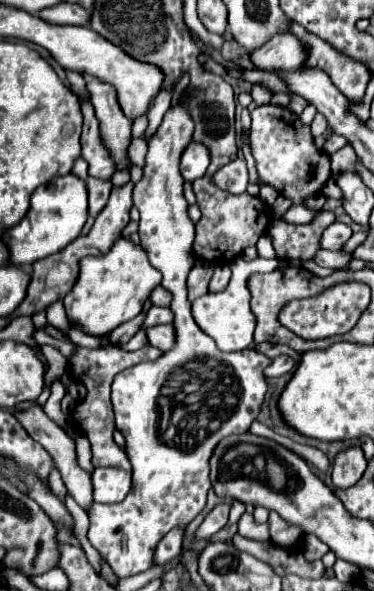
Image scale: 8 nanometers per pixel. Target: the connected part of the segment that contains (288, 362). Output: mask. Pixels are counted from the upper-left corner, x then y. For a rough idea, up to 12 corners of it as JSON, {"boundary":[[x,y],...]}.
{"boundary":[[279,355],[263,373],[281,377],[293,371],[297,362],[289,355]]}

